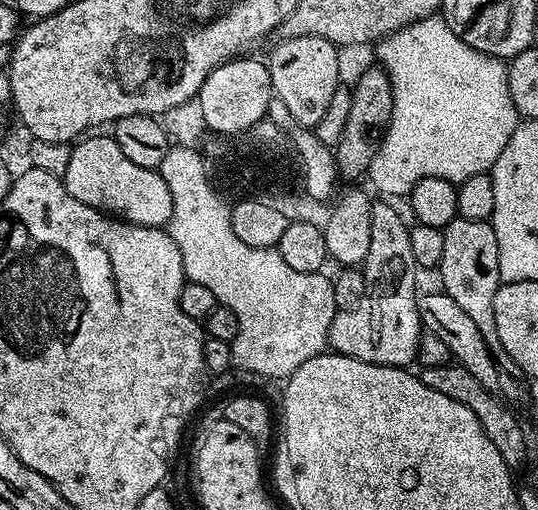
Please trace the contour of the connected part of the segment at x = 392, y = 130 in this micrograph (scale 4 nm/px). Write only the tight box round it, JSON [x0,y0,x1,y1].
[368,17,520,197]

